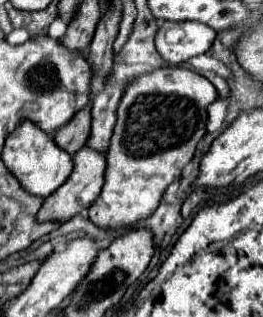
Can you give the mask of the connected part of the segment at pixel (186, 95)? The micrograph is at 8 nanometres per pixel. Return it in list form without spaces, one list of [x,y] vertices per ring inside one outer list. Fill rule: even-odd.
[[[160,67],[136,77],[118,105],[118,121],[106,153],[104,187],[98,203],[88,209],[90,221],[108,229],[128,229],[150,217],[168,185],[180,179],[198,141],[206,133],[206,107],[216,99],[214,85],[184,67]]]

